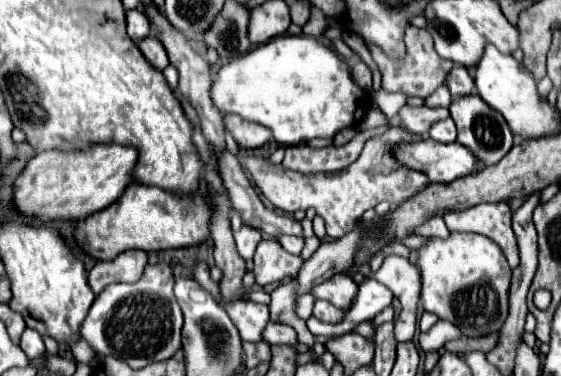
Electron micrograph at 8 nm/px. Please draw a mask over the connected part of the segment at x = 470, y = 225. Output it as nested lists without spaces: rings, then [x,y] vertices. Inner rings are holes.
[[[480,203],[466,211],[448,211],[444,215],[450,231],[480,233],[492,239],[506,257],[510,267],[515,269],[520,262],[517,240],[514,235],[511,209],[502,203]]]

